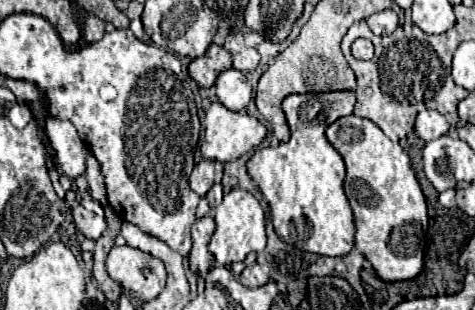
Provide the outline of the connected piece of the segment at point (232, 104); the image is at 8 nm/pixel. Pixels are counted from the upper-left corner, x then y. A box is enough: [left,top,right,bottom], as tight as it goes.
[216,69,252,111]

